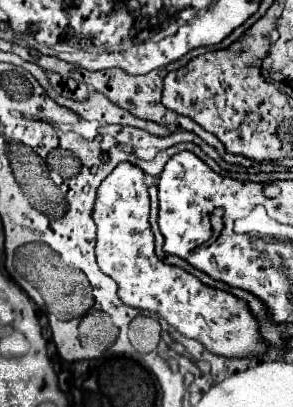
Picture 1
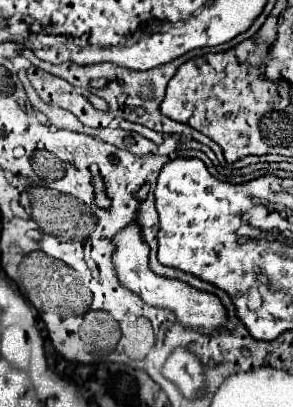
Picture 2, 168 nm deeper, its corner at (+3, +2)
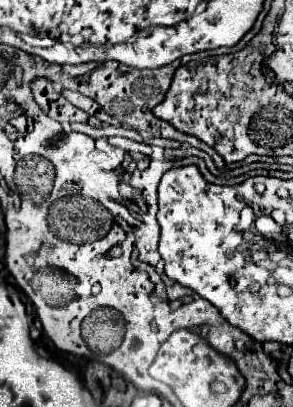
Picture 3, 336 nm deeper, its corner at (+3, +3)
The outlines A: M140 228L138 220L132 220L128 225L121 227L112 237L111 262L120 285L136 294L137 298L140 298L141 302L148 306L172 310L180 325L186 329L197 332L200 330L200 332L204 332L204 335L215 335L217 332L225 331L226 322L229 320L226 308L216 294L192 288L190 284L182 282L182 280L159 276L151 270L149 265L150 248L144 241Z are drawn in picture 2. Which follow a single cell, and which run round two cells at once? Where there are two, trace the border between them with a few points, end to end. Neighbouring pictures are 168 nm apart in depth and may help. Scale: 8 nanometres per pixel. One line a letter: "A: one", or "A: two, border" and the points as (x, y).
A: one

